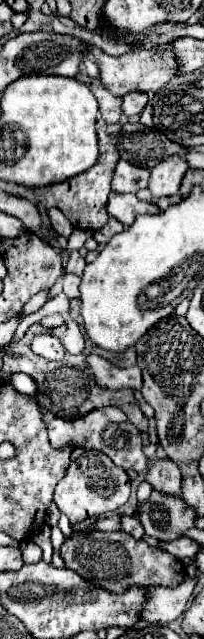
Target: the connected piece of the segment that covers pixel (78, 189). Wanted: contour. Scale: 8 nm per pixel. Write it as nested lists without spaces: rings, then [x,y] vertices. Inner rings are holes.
[[[101,126],[97,130],[97,134],[99,134],[99,160],[91,170],[77,174],[75,178],[61,182],[61,184],[25,190],[25,192],[35,192],[43,204],[51,204],[51,206],[59,208],[65,214],[65,218],[71,220],[71,224],[75,228],[85,228],[85,230],[97,230],[97,228],[107,224],[109,214],[105,210],[105,204],[107,204],[109,194],[111,194],[111,176],[115,170],[115,162],[119,162],[119,152],[117,152],[111,136],[105,132],[105,126]],[[49,192],[51,192],[51,196],[49,196]]]

